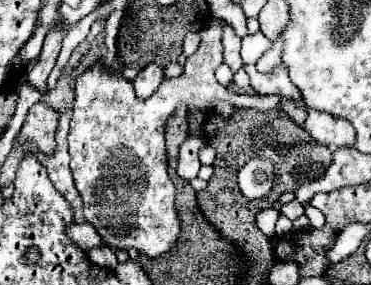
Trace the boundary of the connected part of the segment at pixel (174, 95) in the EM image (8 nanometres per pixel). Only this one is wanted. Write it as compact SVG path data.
M211 19L207 27L201 31L201 45L197 53L187 57L185 73L175 79L165 79L161 87L149 97L135 97L133 83L125 81L123 75L115 69L107 69L103 63L93 65L85 71L75 83L75 101L73 101L73 117L69 129L69 155L71 155L71 173L77 185L77 191L83 197L83 213L85 219L97 229L103 239L103 245L115 249L137 249L147 257L159 257L167 253L177 241L179 233L179 217L175 211L175 185L167 175L167 149L165 149L165 121L179 107L179 103L187 103L189 109L207 109L209 101L225 99L235 107L253 107L257 111L281 109L277 95L235 95L221 87L215 79L215 69L223 63L223 45L221 45L221 19Z

